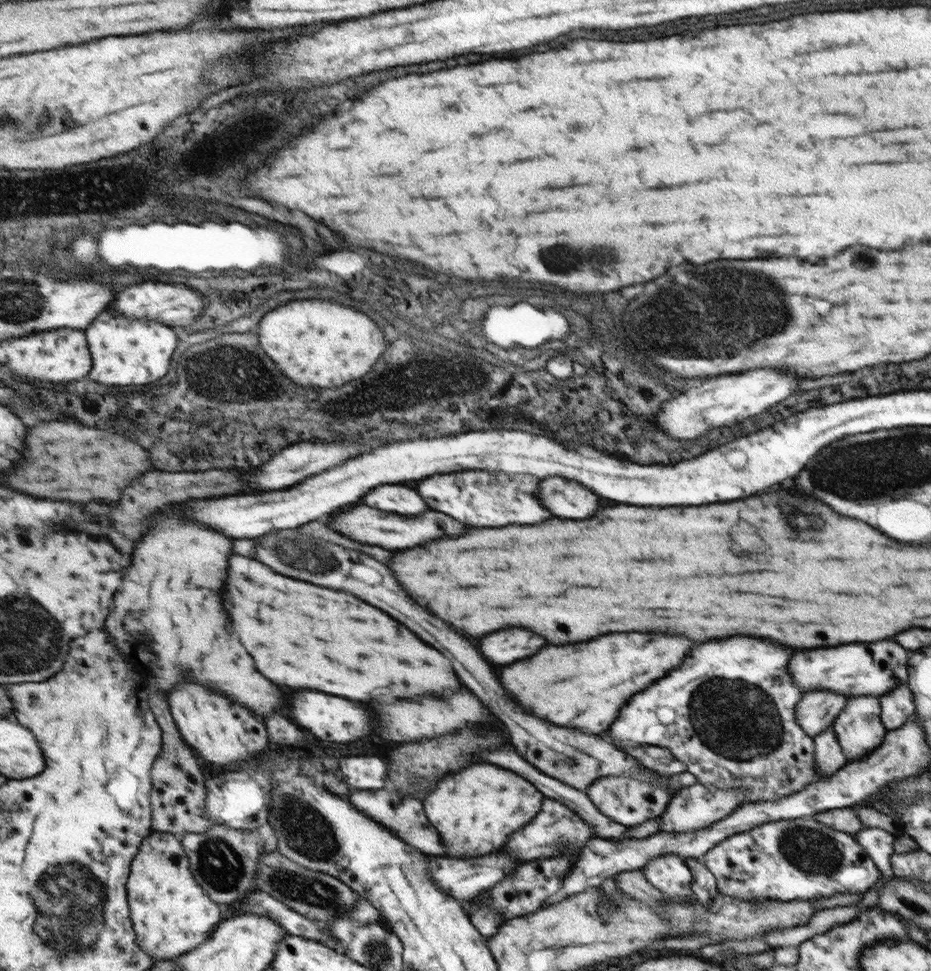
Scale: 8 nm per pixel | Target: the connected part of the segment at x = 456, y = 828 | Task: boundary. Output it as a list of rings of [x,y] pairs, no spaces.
[[[473,764],[465,772],[445,776],[422,797],[425,816],[441,836],[445,854],[457,859],[480,857],[502,848],[513,832],[532,822],[543,800],[544,794],[532,782],[491,764]]]

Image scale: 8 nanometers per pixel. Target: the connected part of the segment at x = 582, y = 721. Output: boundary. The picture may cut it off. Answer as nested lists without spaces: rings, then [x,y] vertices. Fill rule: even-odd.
[[[619,632],[613,636],[599,636],[597,640],[581,642],[579,646],[547,646],[545,652],[541,652],[541,656],[533,656],[531,662],[519,660],[515,664],[505,666],[501,670],[501,680],[505,680],[505,688],[509,688],[509,692],[515,694],[515,700],[519,700],[525,708],[531,706],[531,710],[537,712],[537,716],[545,716],[545,720],[553,720],[553,724],[577,726],[584,733],[593,732],[594,735],[601,735],[617,718],[625,700],[629,701],[629,696],[637,695],[657,678],[663,678],[671,668],[679,666],[693,646],[695,644],[687,636],[663,632]]]

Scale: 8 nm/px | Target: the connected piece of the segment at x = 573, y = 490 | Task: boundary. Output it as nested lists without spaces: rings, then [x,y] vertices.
[[[559,476],[539,480],[537,486],[537,500],[541,500],[541,506],[557,518],[587,518],[599,508],[601,502],[601,498],[593,496],[593,492],[589,492],[587,488]]]

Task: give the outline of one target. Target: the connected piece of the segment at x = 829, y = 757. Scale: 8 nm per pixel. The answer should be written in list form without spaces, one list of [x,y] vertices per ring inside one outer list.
[[[832,726],[813,737],[813,740],[815,740],[814,758],[820,780],[827,779],[846,765],[846,759],[835,740]]]

